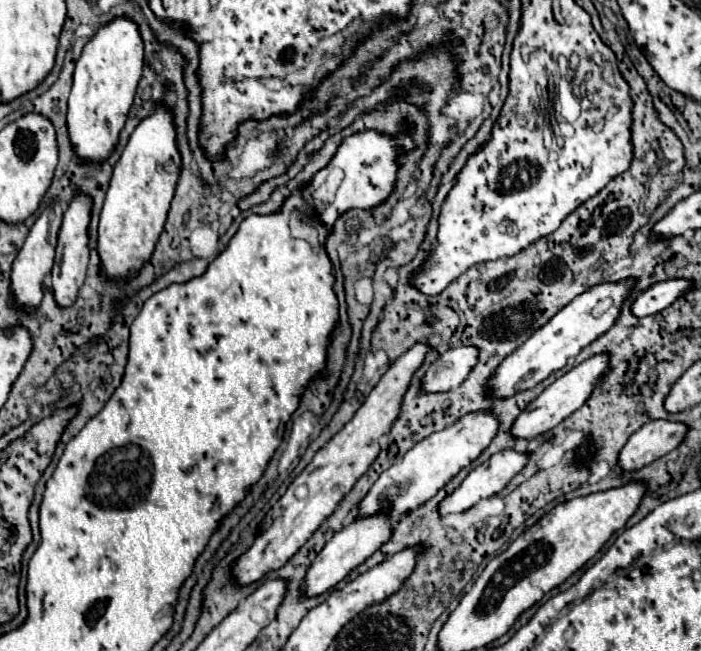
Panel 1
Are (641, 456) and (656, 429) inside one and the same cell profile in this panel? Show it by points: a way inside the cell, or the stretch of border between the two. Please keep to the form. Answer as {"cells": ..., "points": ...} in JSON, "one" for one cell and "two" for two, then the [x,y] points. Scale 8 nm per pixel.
{"cells":"one","points":[[651,440]]}

